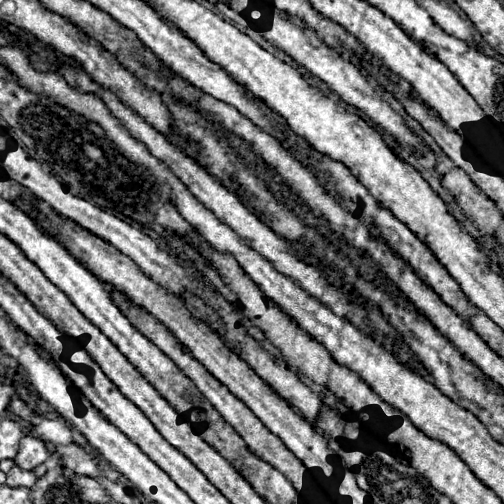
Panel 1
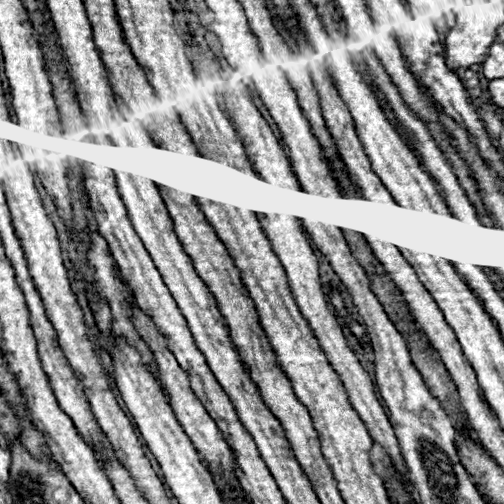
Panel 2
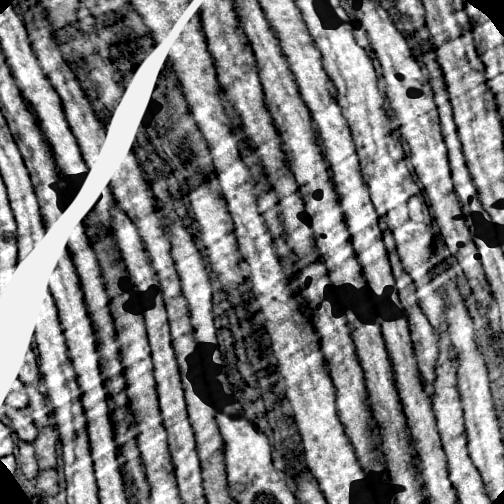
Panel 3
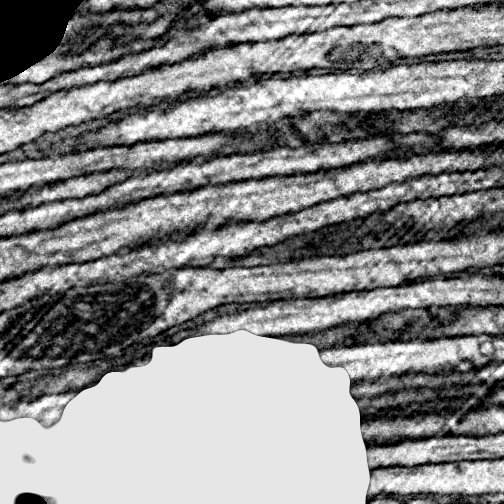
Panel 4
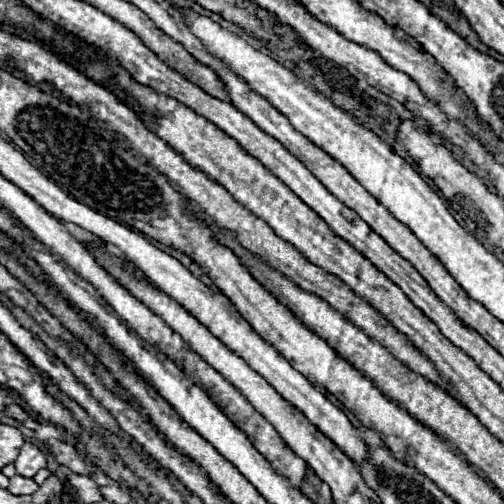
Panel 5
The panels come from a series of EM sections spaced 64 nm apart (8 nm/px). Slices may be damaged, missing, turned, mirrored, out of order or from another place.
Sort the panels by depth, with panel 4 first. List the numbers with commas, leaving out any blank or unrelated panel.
4, 5, 1, 3, 2

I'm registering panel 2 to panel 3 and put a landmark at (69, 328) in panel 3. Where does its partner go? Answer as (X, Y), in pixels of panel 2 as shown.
(455, 141)

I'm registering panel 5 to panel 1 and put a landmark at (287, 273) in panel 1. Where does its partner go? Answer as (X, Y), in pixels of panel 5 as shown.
(288, 272)

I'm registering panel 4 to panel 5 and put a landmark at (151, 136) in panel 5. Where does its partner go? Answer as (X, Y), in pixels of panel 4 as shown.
(98, 259)

